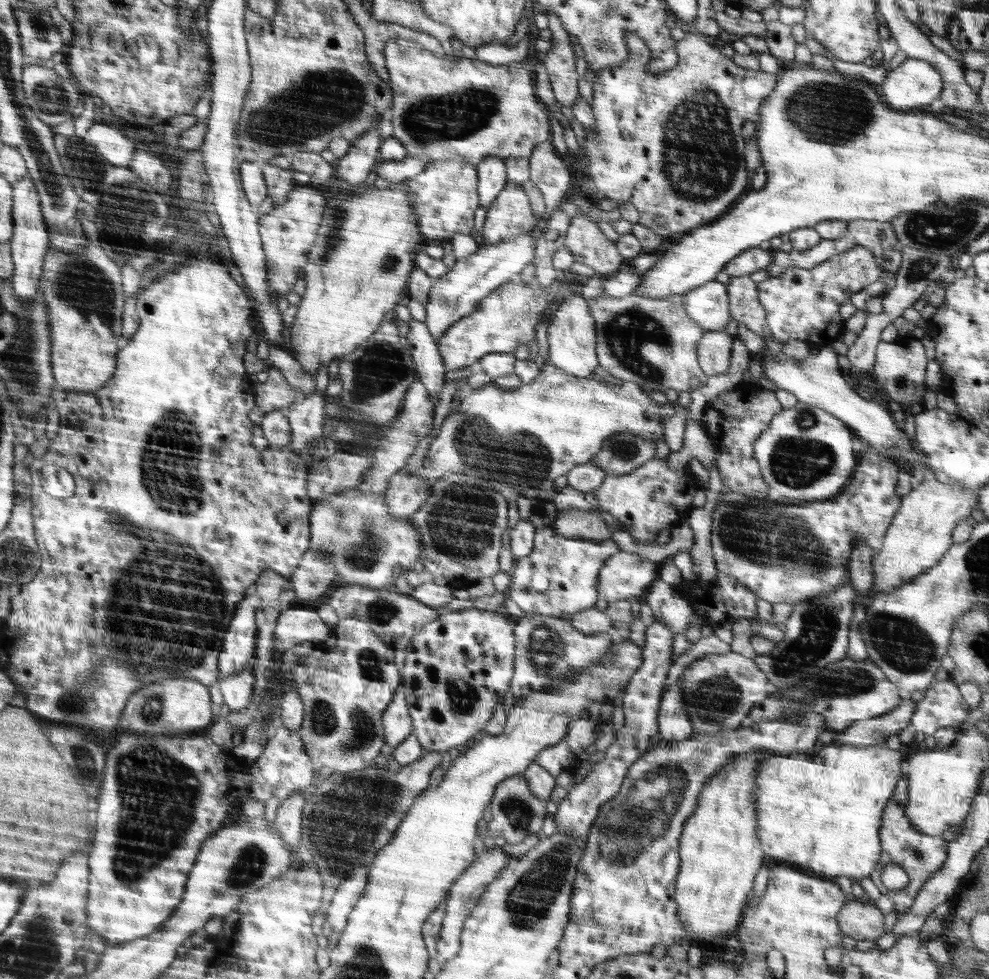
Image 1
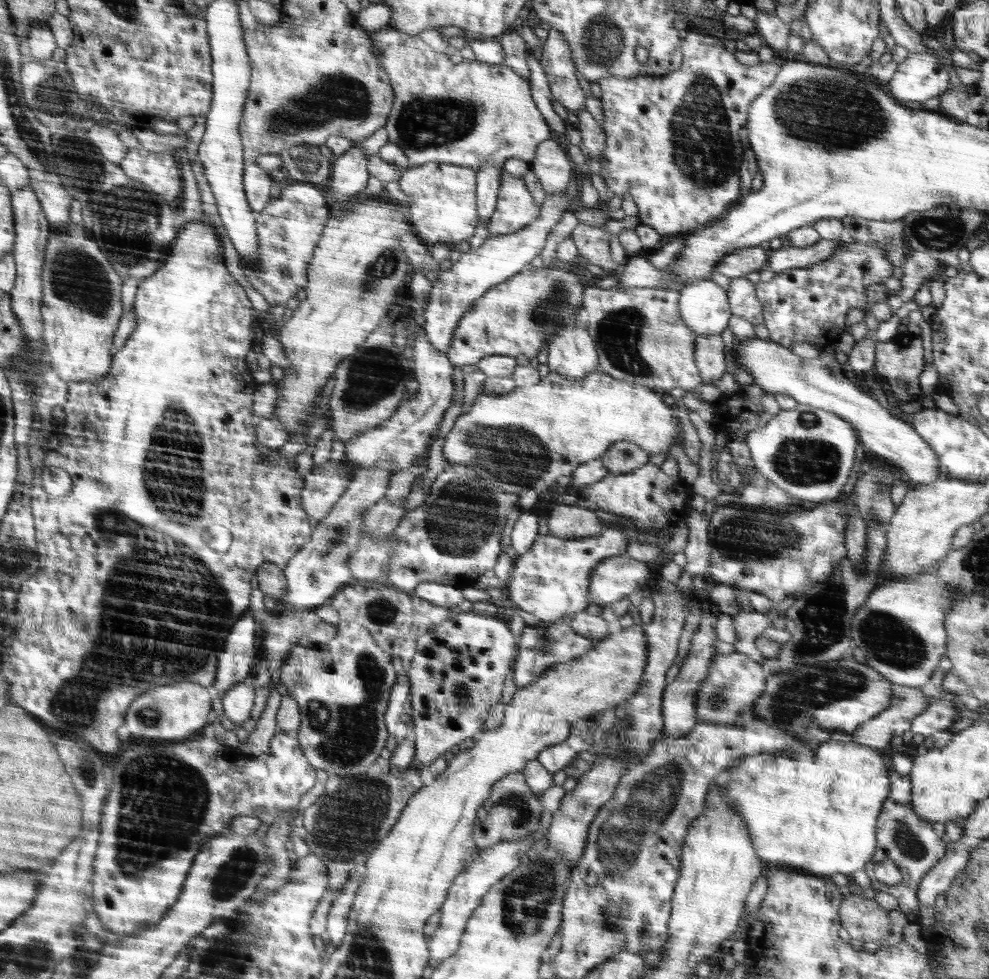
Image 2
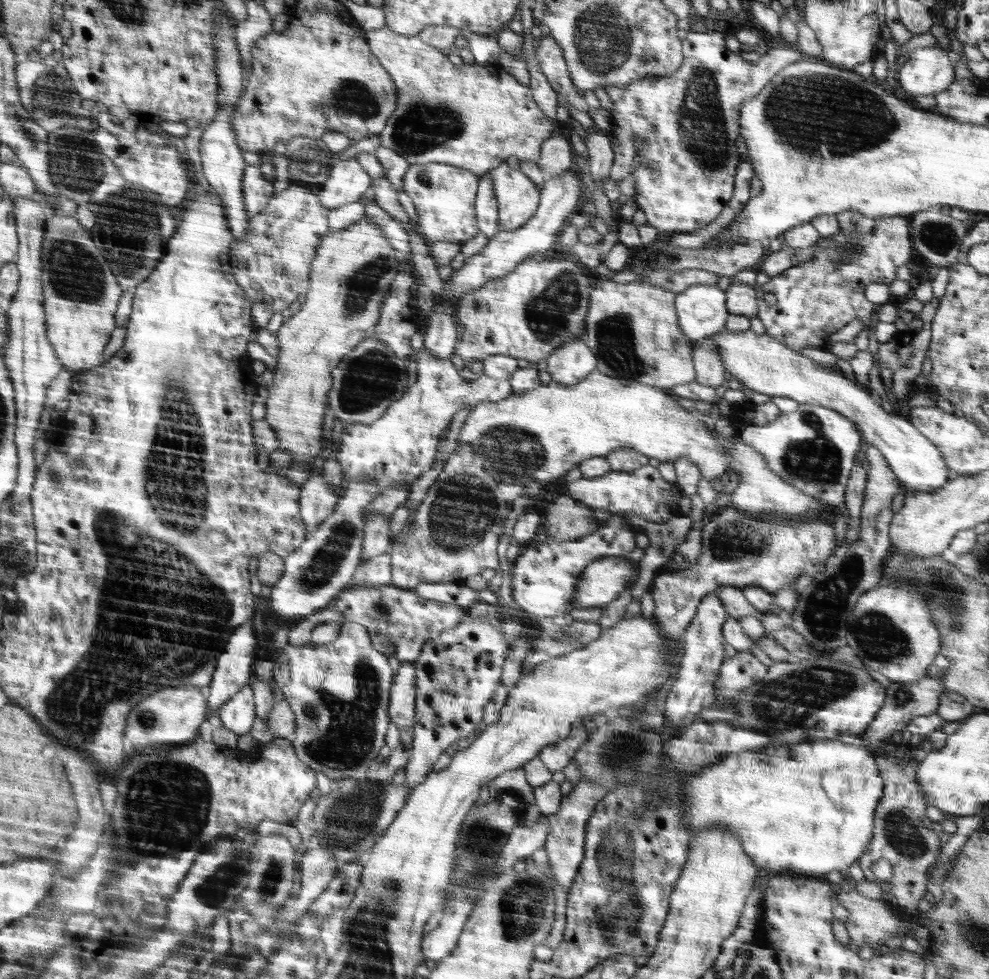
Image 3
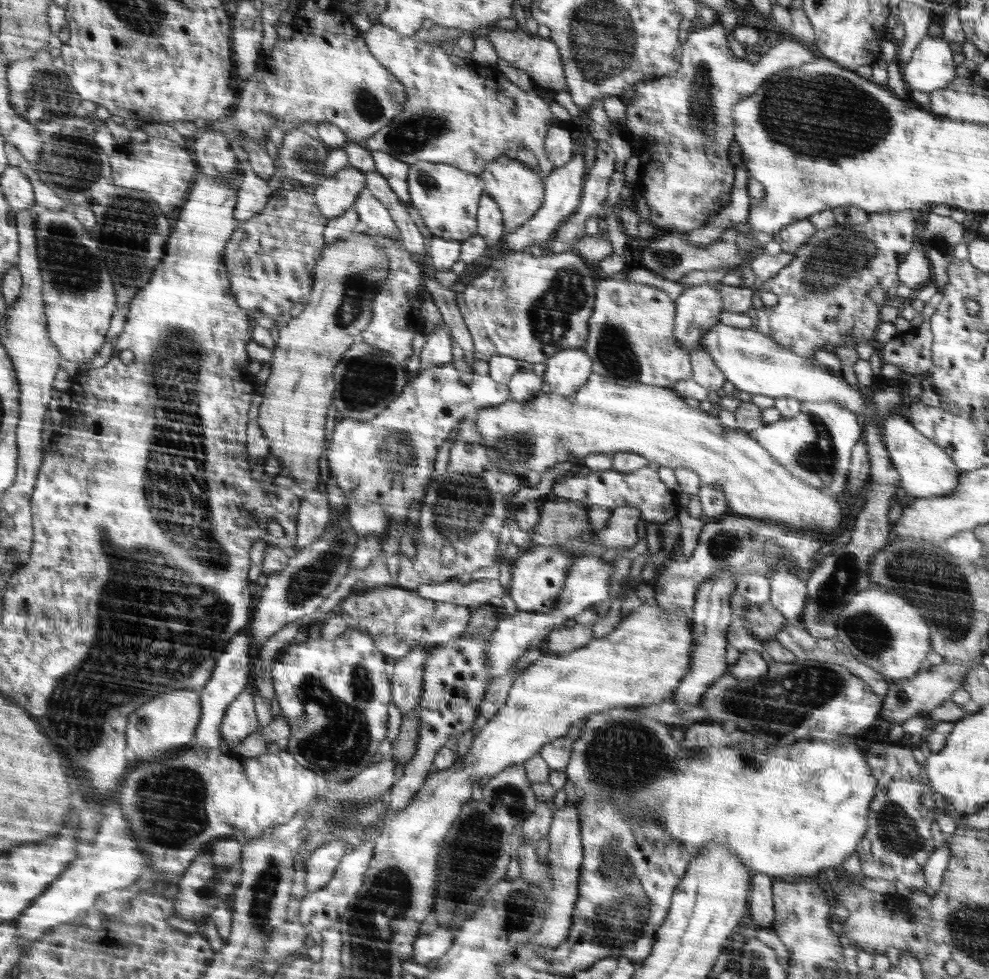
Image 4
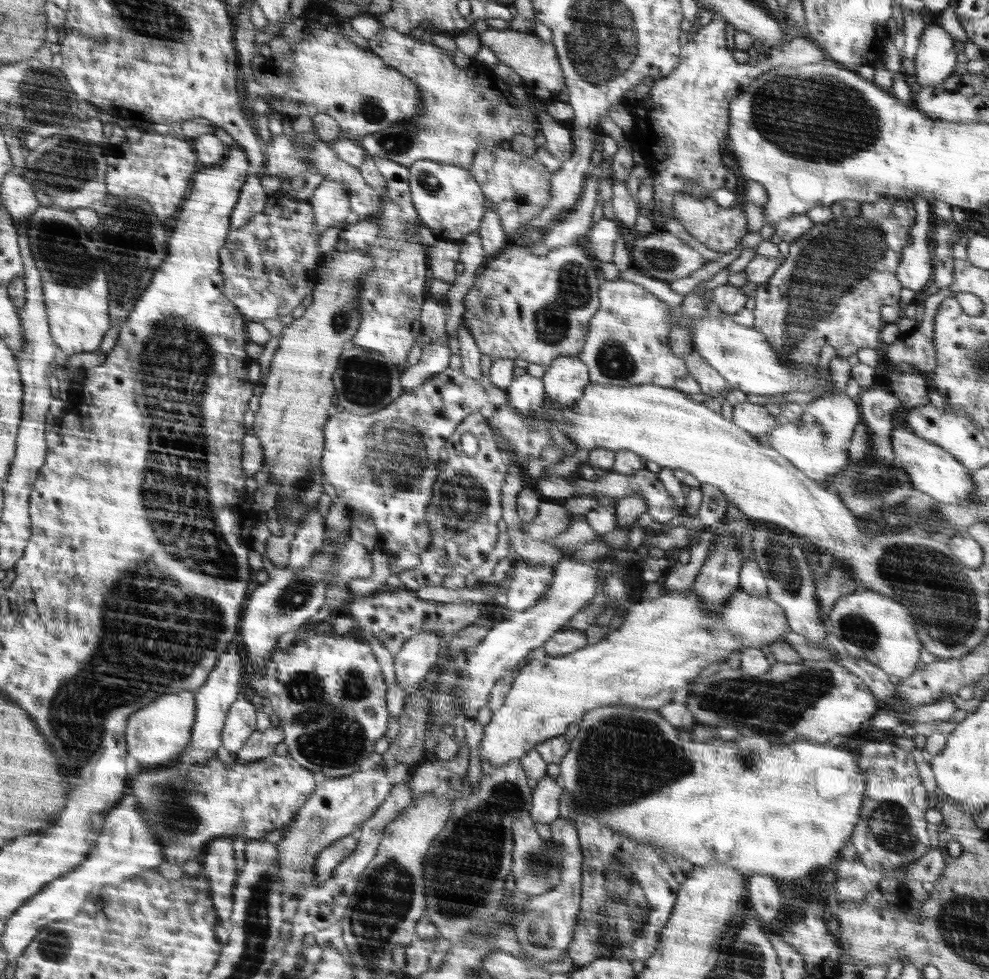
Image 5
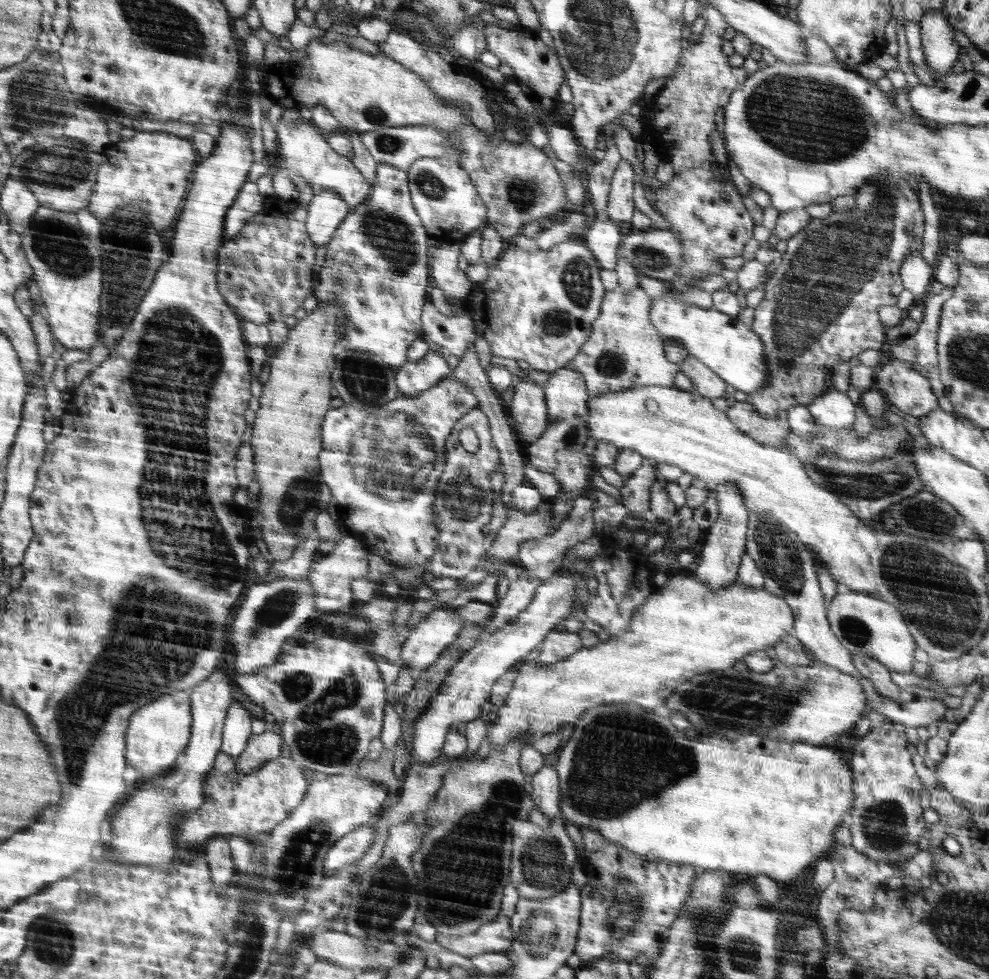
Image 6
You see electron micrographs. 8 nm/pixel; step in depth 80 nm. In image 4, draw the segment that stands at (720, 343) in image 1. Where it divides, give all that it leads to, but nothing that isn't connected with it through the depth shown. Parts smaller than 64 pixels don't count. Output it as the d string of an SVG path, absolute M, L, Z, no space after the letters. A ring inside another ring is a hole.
M701 345L689 353L692 359L693 376L692 378L710 390L718 391L726 382L725 374L717 367L709 351Z

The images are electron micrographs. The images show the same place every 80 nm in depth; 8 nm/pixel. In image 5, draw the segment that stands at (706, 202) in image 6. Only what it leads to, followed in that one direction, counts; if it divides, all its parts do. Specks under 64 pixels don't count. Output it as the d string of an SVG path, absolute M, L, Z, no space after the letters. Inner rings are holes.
M684 189L674 195L672 203L672 218L678 221L684 229L706 248L725 254L730 253L741 243L742 239L750 234L746 230L746 212L735 204L731 208L721 208L713 199L709 197L710 192L702 189Z

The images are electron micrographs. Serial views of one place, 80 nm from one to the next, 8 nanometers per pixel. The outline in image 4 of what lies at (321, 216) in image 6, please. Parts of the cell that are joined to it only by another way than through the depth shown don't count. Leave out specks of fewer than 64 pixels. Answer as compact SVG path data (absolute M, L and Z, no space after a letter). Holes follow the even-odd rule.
M352 166L338 170L317 185L313 198L327 221L342 216L366 189L365 173Z

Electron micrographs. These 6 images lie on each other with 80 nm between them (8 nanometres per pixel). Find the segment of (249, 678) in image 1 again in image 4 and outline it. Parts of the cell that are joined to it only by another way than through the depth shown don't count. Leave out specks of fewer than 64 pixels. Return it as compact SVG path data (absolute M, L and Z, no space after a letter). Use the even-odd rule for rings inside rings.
M245 689L224 714L221 722L222 740L231 751L235 751L237 744L246 736L253 736L258 726L253 694Z

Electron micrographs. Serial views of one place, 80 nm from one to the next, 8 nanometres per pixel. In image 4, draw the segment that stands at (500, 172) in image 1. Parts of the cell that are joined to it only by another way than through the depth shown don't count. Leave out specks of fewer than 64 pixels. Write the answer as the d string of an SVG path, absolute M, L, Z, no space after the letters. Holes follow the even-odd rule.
M484 193L481 198L480 213L478 214L478 235L484 238L488 252L502 242L502 236L505 234L503 217L498 204L488 196L488 193Z

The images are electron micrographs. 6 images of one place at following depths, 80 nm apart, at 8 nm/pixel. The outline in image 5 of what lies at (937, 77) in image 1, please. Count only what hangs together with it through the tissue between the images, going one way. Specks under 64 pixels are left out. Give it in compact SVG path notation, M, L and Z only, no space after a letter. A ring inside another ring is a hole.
M929 15L920 46L913 58L915 74L920 86L941 84L950 77L956 66L954 40L940 28L940 21Z

